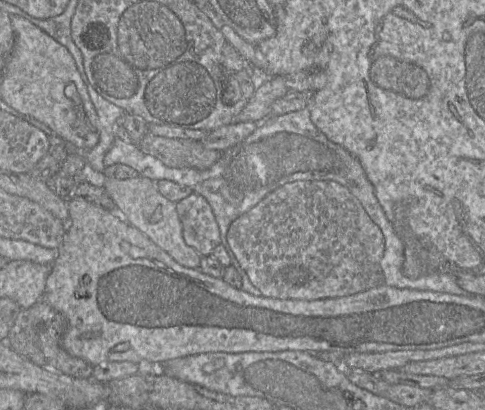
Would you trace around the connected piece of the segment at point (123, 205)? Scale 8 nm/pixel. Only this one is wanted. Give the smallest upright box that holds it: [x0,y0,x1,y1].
[103,175,202,268]

